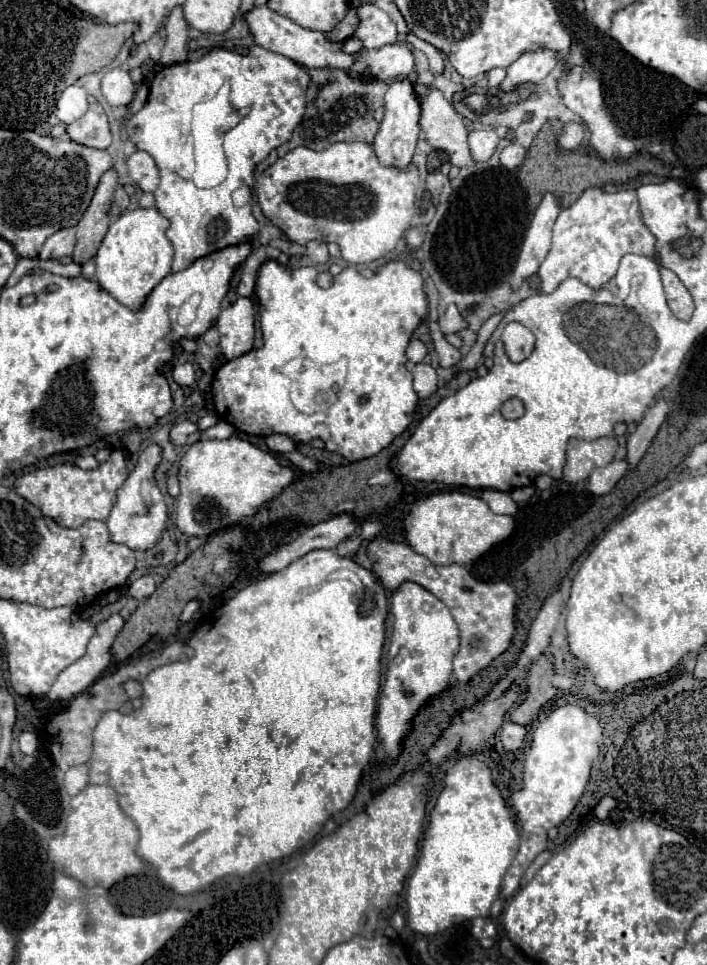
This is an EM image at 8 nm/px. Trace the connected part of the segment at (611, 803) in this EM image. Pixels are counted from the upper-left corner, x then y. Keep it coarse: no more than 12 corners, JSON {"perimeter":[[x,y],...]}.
{"perimeter":[[612,797],[604,799],[594,807],[596,819],[604,821],[616,801]]}

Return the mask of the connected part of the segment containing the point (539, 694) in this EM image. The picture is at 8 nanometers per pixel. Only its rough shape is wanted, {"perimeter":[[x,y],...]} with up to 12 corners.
{"perimeter":[[546,657],[528,667],[528,695],[510,721],[530,725],[556,695],[554,667]]}

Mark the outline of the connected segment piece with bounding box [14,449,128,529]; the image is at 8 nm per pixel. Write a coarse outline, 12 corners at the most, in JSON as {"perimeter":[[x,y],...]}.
{"perimeter":[[122,449],[86,471],[60,463],[14,491],[62,527],[106,519],[128,477]]}

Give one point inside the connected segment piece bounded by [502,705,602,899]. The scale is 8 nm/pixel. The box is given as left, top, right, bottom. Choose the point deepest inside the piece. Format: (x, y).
(564, 745)

